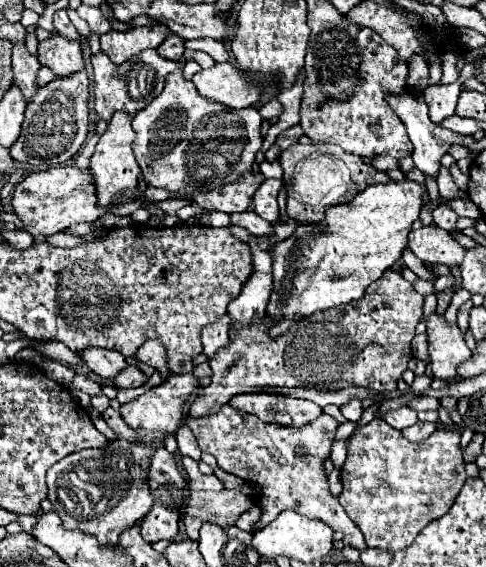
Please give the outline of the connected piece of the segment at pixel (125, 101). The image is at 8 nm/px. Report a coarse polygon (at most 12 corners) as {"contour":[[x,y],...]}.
{"contour":[[155,50],[113,64],[91,56],[95,110],[133,116],[161,94],[179,62]]}

